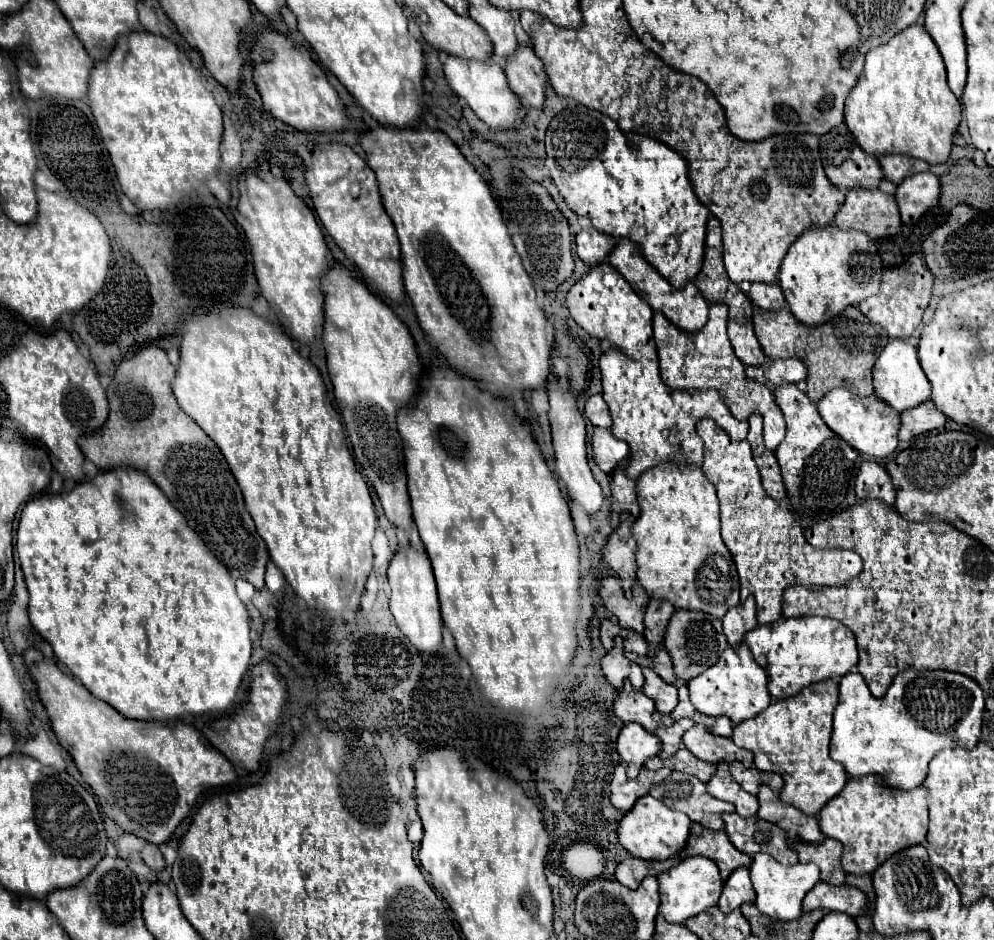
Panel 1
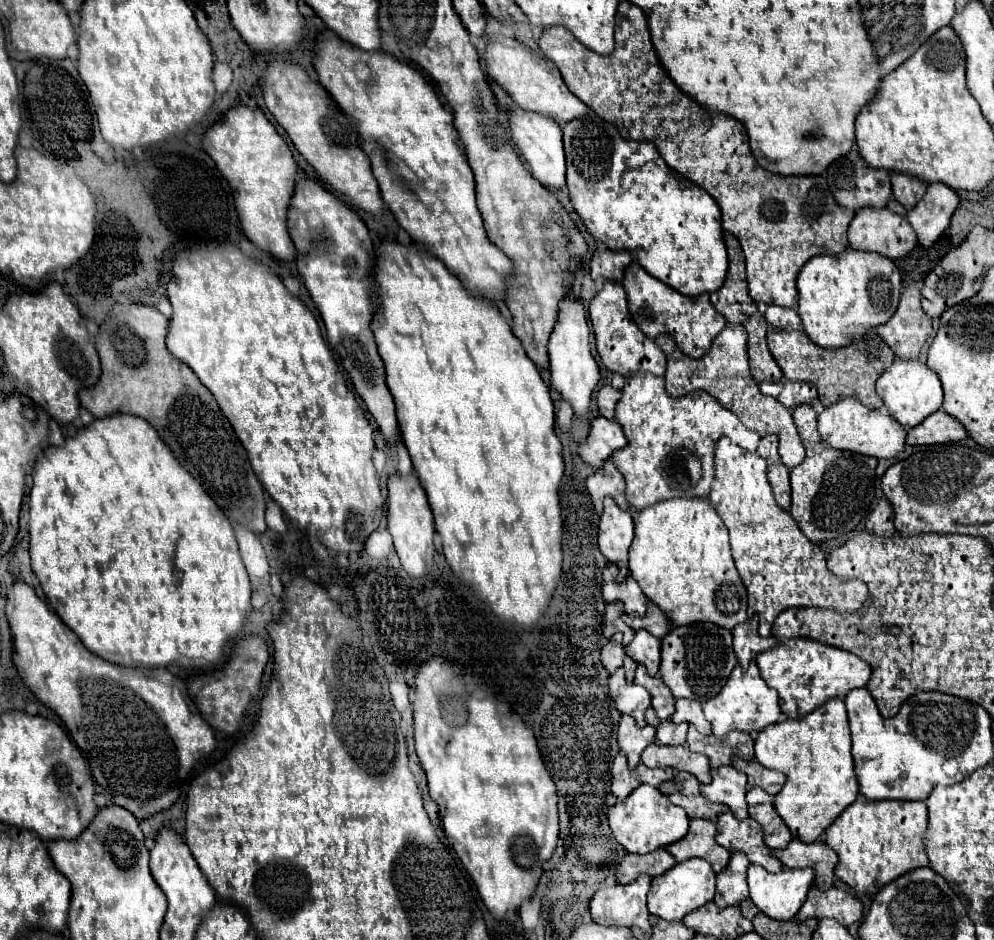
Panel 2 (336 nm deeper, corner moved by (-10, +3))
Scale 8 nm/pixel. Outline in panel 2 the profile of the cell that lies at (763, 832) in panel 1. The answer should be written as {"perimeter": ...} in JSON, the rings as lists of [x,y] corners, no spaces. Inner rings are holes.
{"perimeter":[[[725,811],[717,819],[717,835],[715,841],[727,851],[741,851],[755,865],[761,865],[769,873],[779,873],[783,869],[781,861],[771,855],[771,851],[763,843],[761,825],[747,817],[745,821],[735,819],[731,811]]]}

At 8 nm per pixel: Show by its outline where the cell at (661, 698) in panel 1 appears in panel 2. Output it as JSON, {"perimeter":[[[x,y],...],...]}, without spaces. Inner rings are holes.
{"perimeter":[[[645,665],[637,667],[635,683],[641,685],[641,687],[645,687],[649,691],[649,695],[651,695],[651,707],[655,709],[655,713],[657,713],[657,717],[661,721],[669,719],[675,713],[675,697],[671,695],[671,691],[667,689],[667,685],[659,677],[647,675]]]}

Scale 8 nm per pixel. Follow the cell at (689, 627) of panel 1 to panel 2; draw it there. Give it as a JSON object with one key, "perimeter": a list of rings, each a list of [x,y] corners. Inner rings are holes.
{"perimeter":[[[693,623],[685,627],[671,629],[661,639],[661,667],[659,677],[671,689],[673,697],[697,699],[707,695],[717,695],[725,681],[729,679],[737,657],[731,647],[731,631],[713,623]]]}

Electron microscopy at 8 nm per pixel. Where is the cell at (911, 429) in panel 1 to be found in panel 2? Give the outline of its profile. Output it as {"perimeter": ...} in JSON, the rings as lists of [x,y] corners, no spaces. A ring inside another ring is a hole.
{"perimeter":[[[939,409],[907,433],[907,445],[943,445],[963,441],[965,437],[965,427]]]}

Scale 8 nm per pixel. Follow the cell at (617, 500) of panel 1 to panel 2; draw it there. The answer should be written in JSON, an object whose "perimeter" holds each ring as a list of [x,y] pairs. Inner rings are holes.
{"perimeter":[[[605,461],[605,465],[587,479],[587,491],[597,513],[603,511],[603,499],[607,495],[613,497],[621,509],[629,509],[629,503],[625,499],[625,479],[611,461]]]}

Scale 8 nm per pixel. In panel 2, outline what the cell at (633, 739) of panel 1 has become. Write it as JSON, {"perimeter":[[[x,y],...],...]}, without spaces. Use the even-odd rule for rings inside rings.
{"perimeter":[[[623,715],[617,729],[617,741],[619,741],[619,749],[627,755],[629,769],[635,769],[637,763],[641,761],[643,749],[655,741],[655,729],[649,725],[639,727],[633,721],[633,717]]]}

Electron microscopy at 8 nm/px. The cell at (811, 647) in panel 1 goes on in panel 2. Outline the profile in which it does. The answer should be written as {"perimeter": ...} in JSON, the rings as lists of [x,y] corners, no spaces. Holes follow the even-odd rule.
{"perimeter":[[[793,639],[781,643],[775,649],[761,653],[757,657],[757,665],[765,683],[777,689],[781,711],[791,719],[809,715],[829,699],[845,699],[851,689],[865,687],[871,677],[871,667],[857,655],[811,639]]]}

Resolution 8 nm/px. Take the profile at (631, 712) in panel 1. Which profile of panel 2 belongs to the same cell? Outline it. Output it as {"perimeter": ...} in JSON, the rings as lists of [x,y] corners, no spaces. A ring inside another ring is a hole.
{"perimeter":[[[619,667],[609,677],[609,695],[611,695],[619,713],[631,715],[637,721],[637,725],[641,725],[641,727],[647,725],[645,723],[645,711],[651,705],[651,697],[641,685],[625,681],[623,667]]]}

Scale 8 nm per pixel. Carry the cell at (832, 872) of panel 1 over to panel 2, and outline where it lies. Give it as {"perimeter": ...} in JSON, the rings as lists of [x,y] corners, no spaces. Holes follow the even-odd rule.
{"perimeter":[[[793,839],[785,849],[773,851],[773,855],[789,869],[805,869],[811,867],[815,871],[813,885],[819,889],[833,887],[833,869],[837,865],[837,855],[833,849],[829,849],[825,843],[803,843],[799,839]]]}

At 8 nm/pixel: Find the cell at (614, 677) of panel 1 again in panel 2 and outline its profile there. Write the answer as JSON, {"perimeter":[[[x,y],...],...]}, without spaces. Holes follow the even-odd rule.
{"perimeter":[[[613,635],[607,645],[601,649],[601,661],[603,661],[603,667],[613,673],[617,667],[623,667],[625,665],[625,657],[627,657],[623,645],[621,645],[621,635]]]}

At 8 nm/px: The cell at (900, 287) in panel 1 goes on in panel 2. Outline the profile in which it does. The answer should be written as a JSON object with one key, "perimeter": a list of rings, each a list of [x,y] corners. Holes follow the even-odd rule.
{"perimeter":[[[913,283],[901,295],[899,307],[889,323],[877,327],[879,337],[893,349],[899,359],[917,359],[921,347],[929,339],[931,319],[921,309],[921,283]]]}

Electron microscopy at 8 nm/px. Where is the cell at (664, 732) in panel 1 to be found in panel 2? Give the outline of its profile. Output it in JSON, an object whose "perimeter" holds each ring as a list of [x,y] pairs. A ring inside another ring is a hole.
{"perimeter":[[[661,721],[657,727],[655,743],[657,745],[685,745],[685,735],[687,735],[687,723],[673,723],[673,721]]]}

